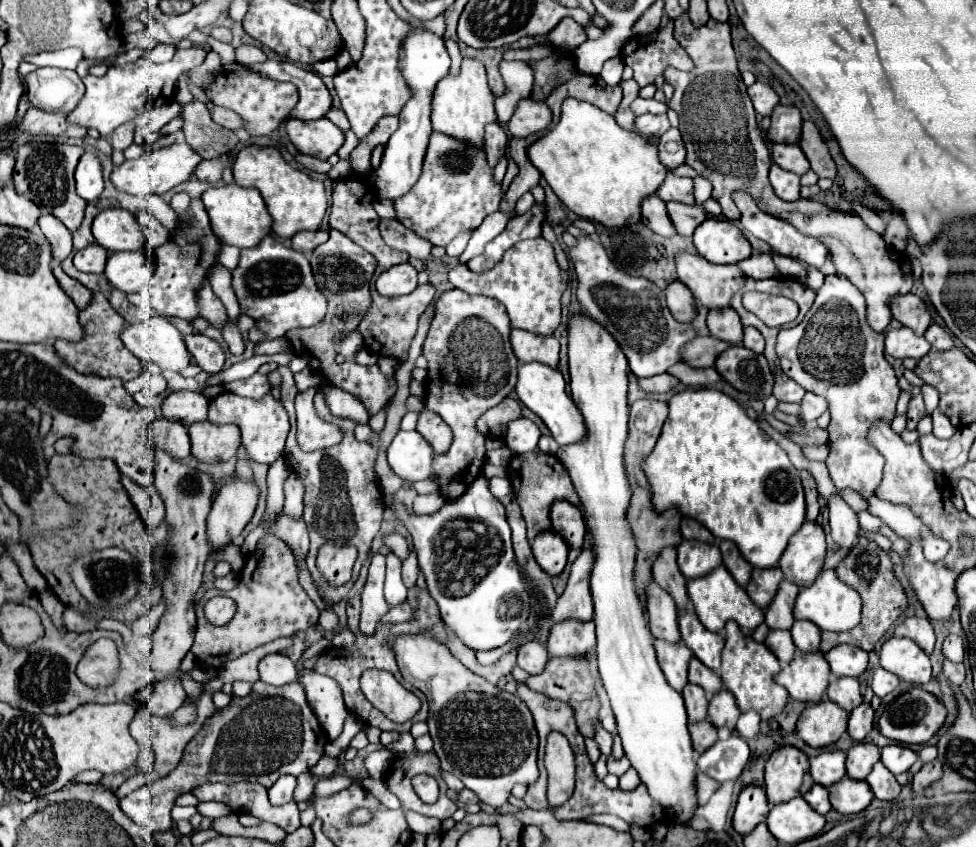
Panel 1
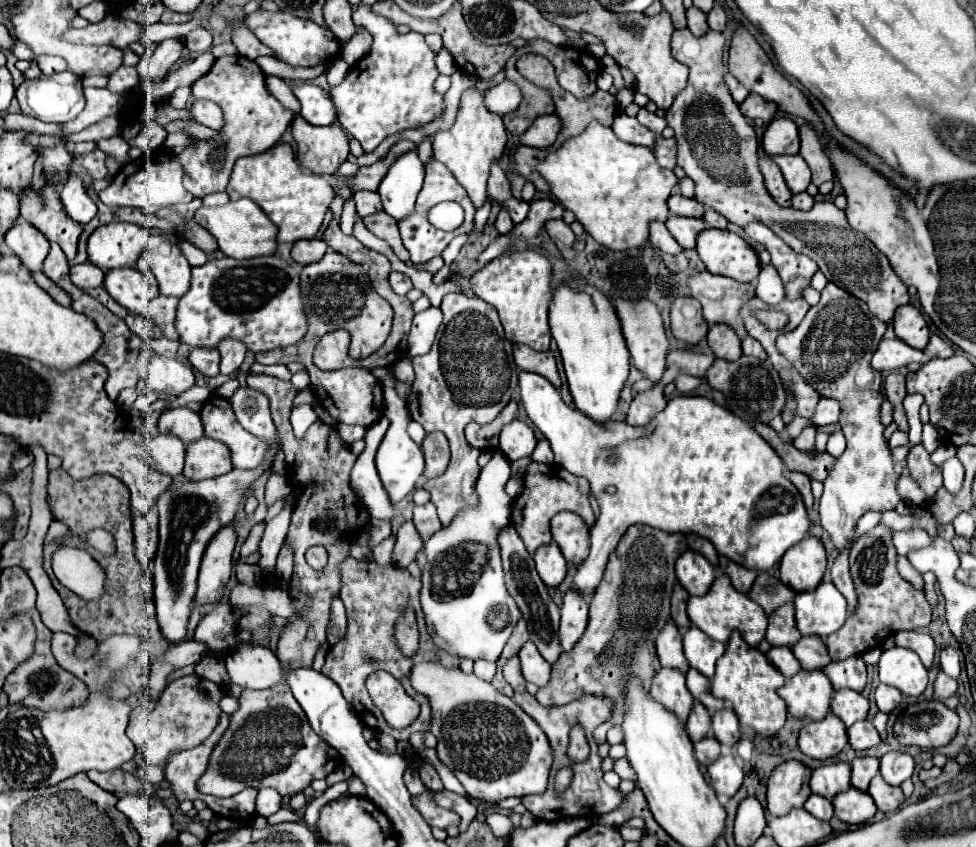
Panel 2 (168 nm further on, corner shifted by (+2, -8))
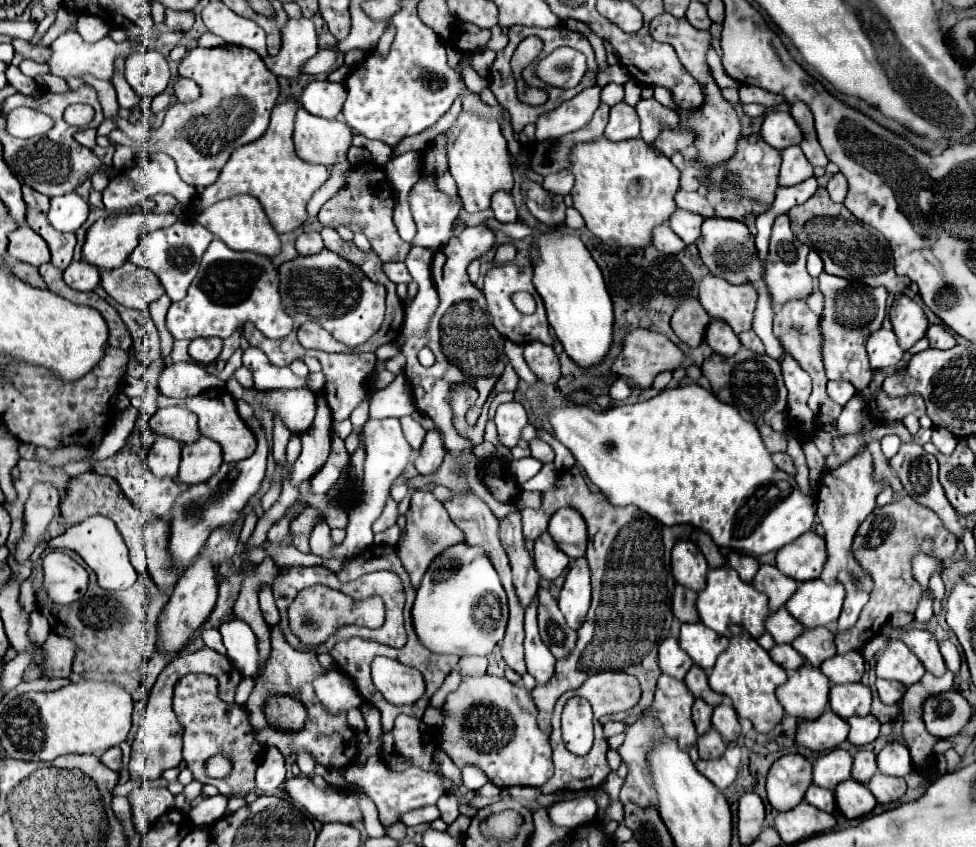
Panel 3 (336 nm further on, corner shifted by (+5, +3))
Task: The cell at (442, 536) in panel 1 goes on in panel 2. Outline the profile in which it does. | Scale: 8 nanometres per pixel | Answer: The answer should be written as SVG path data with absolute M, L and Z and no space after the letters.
M496 451L490 459L490 463L480 471L478 483L476 483L476 495L478 503L474 507L466 507L456 513L456 517L444 525L440 531L436 531L426 543L424 543L424 555L426 563L422 569L422 609L426 617L426 627L430 629L430 637L438 647L444 651L450 651L450 655L456 655L460 659L486 659L486 661L498 661L506 639L512 635L516 623L520 621L520 611L516 601L506 589L504 581L504 569L500 559L500 547L498 547L498 535L504 527L510 525L510 507L512 499L506 495L504 485L510 479L510 461Z

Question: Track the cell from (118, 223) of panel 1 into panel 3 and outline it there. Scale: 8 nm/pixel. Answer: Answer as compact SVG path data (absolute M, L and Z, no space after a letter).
M131 212L131 214L119 214L119 216L109 216L103 220L97 220L85 236L83 244L83 260L89 264L95 264L99 270L111 270L119 268L127 262L131 252L135 250L135 244L139 242L139 236L145 232L145 212Z

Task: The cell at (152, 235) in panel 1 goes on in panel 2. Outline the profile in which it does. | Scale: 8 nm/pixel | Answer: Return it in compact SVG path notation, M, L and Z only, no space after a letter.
M148 235L148 243L138 259L138 269L142 273L150 271L156 277L162 295L182 297L190 289L190 265L170 237Z

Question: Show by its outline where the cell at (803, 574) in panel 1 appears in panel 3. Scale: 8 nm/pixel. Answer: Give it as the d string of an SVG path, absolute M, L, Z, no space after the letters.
M813 530L795 540L795 544L787 544L787 548L781 548L777 552L777 568L797 582L819 578L825 562L825 540L817 536Z

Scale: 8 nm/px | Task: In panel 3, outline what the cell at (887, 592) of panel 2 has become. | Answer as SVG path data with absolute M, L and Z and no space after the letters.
M903 496L899 502L877 508L859 526L855 542L853 542L853 552L855 552L855 558L859 560L859 564L863 564L863 568L867 572L871 572L871 576L875 580L875 588L857 620L855 628L851 628L847 632L837 632L835 644L837 644L839 654L851 652L851 650L861 650L871 638L879 636L881 628L885 626L885 622L889 620L891 614L895 614L895 612L913 614L917 610L917 604L923 596L923 588L913 578L911 560L915 554L921 552L921 542L925 538L929 538L933 542L933 552L937 558L951 558L957 552L959 540L943 528L939 516L935 516L935 512L923 508L921 504L915 504L909 496Z

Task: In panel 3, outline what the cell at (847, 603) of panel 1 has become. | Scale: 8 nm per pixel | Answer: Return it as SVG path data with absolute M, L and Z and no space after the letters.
M817 578L811 582L803 582L785 608L805 628L829 626L839 618L843 598L845 598L845 588L841 584L827 586L823 584L823 580Z

